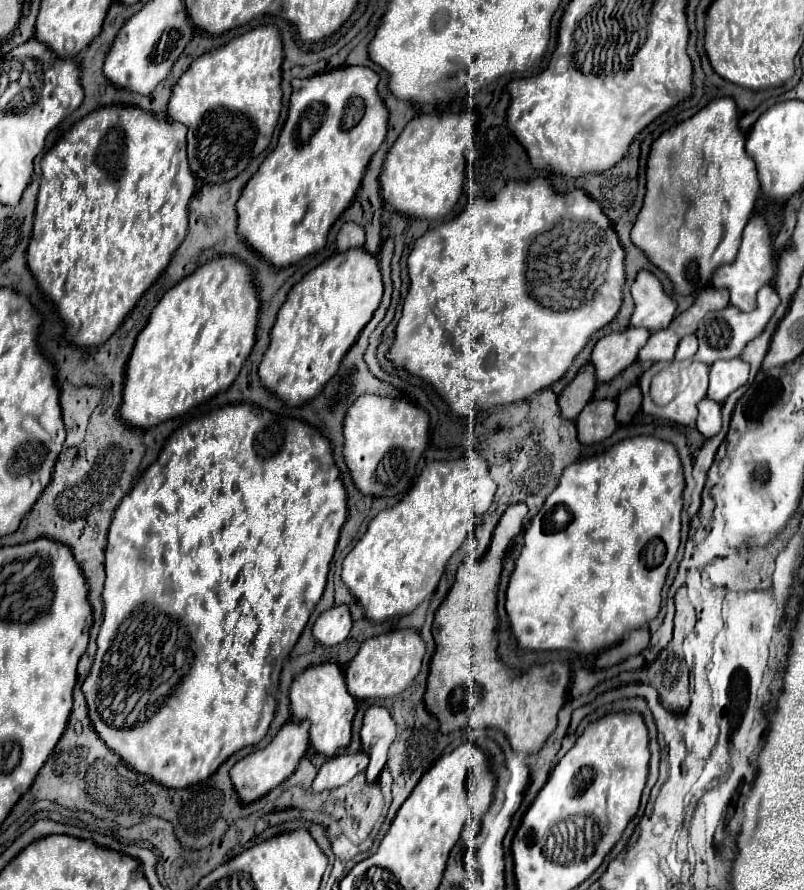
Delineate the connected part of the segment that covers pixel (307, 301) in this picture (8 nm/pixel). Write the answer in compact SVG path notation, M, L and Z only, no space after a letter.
M363 248L339 252L307 272L287 294L285 304L277 312L271 330L271 346L267 348L259 378L265 388L275 392L287 406L303 404L323 392L323 386L335 376L347 350L363 326L371 320L383 296L379 262Z

